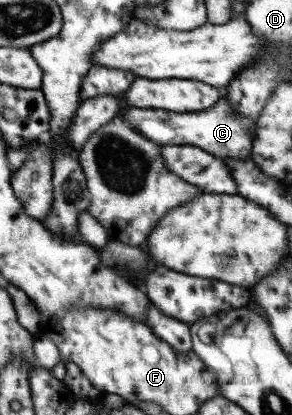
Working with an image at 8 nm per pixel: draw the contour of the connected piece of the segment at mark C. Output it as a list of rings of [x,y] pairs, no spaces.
[[[223,95],[213,107],[189,112],[187,115],[173,115],[167,111],[141,111],[141,109],[129,109],[123,115],[125,119],[129,119],[129,125],[133,125],[137,131],[141,131],[141,135],[145,135],[145,139],[159,145],[195,145],[219,159],[244,160],[250,157],[256,122],[247,122],[239,118]]]

